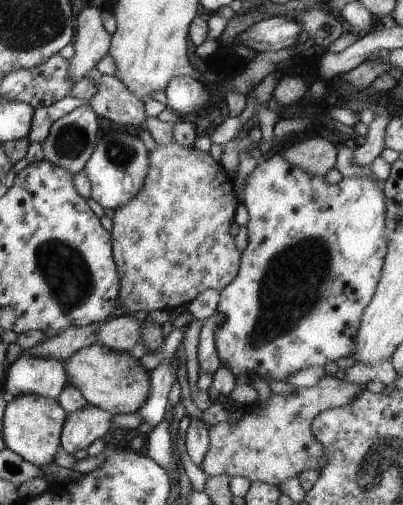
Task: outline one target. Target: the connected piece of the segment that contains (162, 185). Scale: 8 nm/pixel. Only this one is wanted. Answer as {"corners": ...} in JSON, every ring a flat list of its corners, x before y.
{"corners":[[169,141,165,145,156,144,151,151,148,151,147,172,145,173,145,179,143,179,143,185,139,187,139,191,129,201,125,201,125,205,121,205,119,209,114,210,111,218,113,222,113,229,110,232,112,259,117,269,117,275,119,275,119,295,117,295,115,301,119,303,119,309,108,319,123,316,123,313,135,313,135,311,145,311,146,314,153,311,171,311,181,305,186,306,195,295,209,288,220,292,223,287,229,285,238,273,240,263,241,250,236,247,233,237,228,233,229,226,234,221,234,212,238,204,238,197,234,192,232,180,223,167,211,159,208,153,203,153,203,151,199,151,192,146,186,147,175,141]]}

